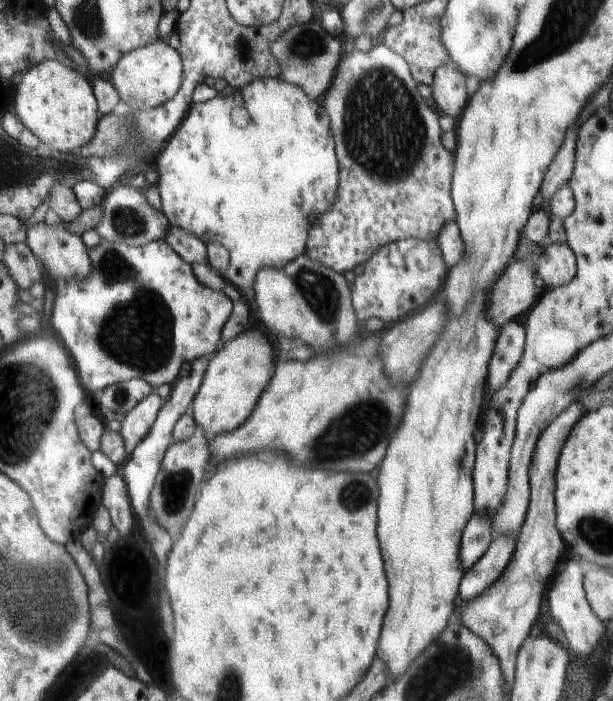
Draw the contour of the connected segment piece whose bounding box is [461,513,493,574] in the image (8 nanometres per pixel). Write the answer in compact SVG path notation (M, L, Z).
M475 513L471 518L470 524L466 526L461 540L464 574L482 558L482 555L487 551L492 537L487 519Z

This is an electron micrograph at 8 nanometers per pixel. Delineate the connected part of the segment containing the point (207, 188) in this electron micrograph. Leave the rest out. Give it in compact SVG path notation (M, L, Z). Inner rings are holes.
M288 76L278 79L258 79L248 84L235 97L228 97L228 94L216 95L208 102L196 103L192 106L183 120L183 124L175 130L174 135L166 142L166 148L160 154L159 172L159 193L162 202L162 212L167 218L170 226L178 227L199 238L204 244L220 243L229 250L231 258L230 267L226 279L235 285L238 290L243 288L254 288L258 279L259 270L264 267L273 269L284 268L295 258L304 255L304 244L308 238L310 230L310 218L321 216L327 213L334 204L339 187L339 164L335 153L335 140L332 136L330 115L324 110L320 100L314 100L307 95L303 87L289 81ZM236 106L245 106L250 111L251 121L247 126L240 126L236 122Z

